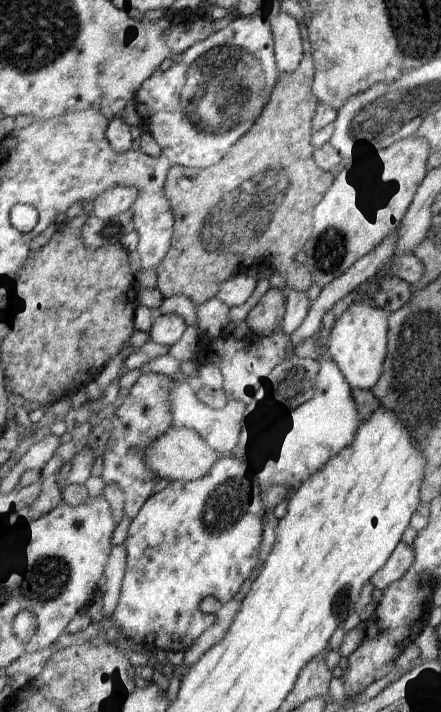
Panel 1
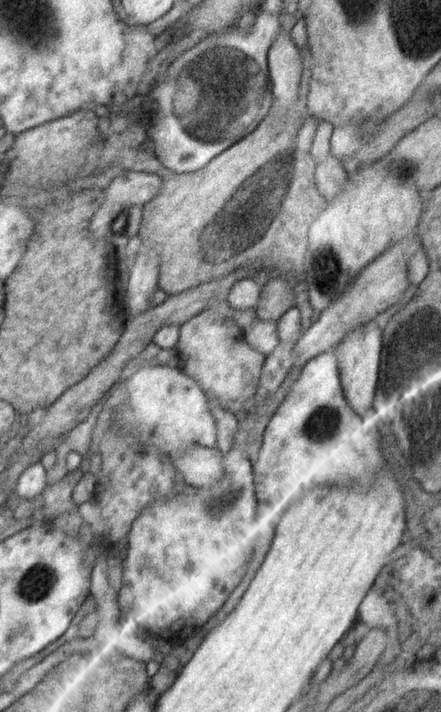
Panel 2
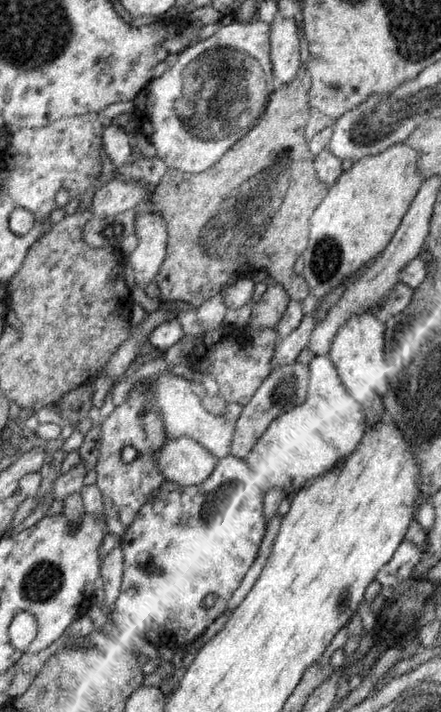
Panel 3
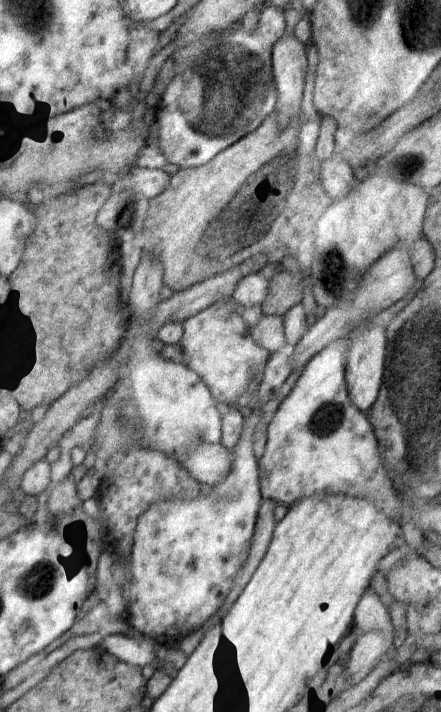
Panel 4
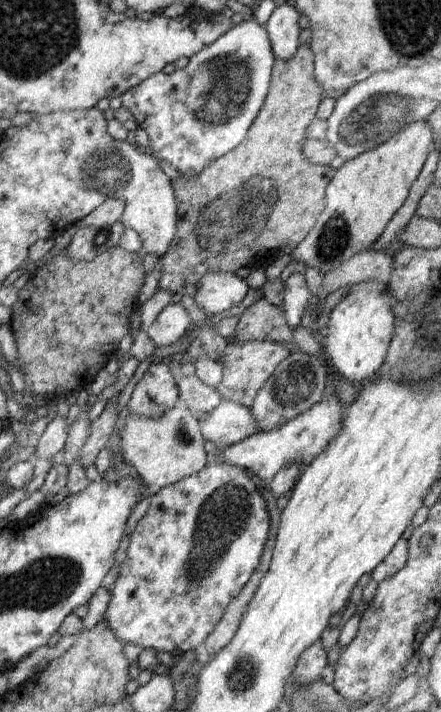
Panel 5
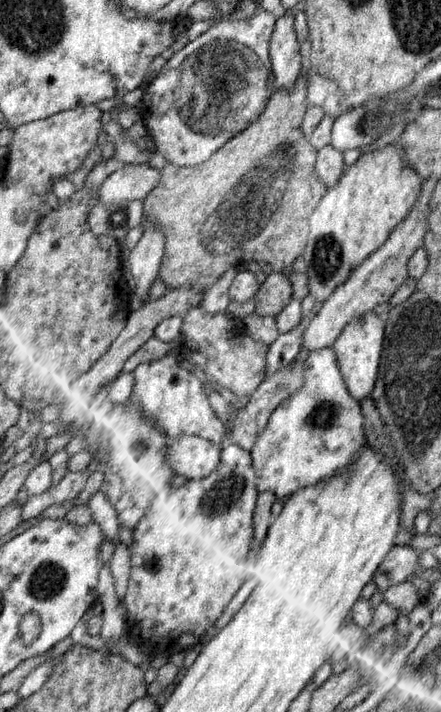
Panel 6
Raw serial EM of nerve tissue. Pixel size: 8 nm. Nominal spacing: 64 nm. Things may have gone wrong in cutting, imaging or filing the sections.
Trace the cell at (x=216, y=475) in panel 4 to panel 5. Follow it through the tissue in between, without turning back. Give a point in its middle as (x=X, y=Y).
(x=164, y=450)

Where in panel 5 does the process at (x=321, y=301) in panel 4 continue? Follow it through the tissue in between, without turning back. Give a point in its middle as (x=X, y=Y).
(x=365, y=194)

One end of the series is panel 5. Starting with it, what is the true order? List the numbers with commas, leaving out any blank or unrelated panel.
5, 1, 3, 6, 2, 4

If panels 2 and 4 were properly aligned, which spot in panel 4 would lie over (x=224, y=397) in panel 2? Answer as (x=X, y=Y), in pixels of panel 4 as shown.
(x=229, y=393)

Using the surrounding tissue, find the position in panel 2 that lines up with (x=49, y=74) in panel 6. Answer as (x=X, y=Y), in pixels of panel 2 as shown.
(x=47, y=81)

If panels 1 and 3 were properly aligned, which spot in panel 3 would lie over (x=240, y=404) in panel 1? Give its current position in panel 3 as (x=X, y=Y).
(x=236, y=408)

